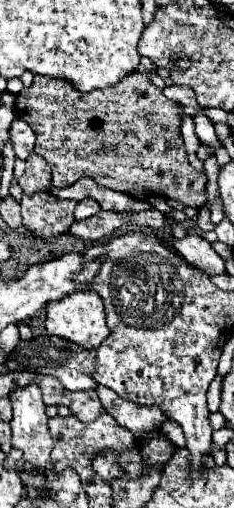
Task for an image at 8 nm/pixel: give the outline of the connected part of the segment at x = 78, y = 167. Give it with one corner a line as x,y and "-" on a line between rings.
134,71
120,83
106,89
96,89
92,93
80,93
72,83
62,79
34,75
32,85
16,95
16,117
26,121
36,133
34,153
42,155
50,163
54,187
70,187
80,177
92,177
98,185
126,193
134,199
160,195
196,209
200,209
206,201
206,175
198,173
186,159
186,149
180,135
182,109
164,97
148,75

